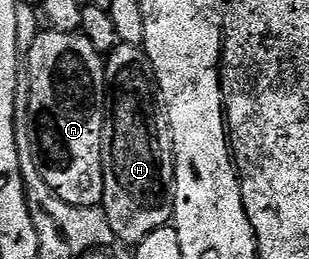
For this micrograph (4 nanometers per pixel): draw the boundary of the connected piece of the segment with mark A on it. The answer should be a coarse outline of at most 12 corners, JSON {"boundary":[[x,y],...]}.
{"boundary":[[83,32],[26,50],[46,184],[104,201],[106,58]]}

